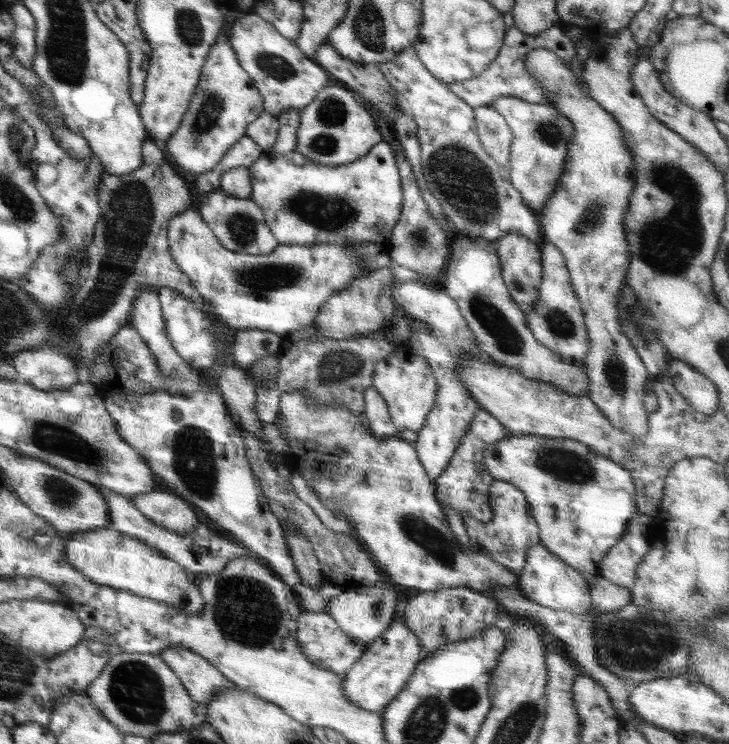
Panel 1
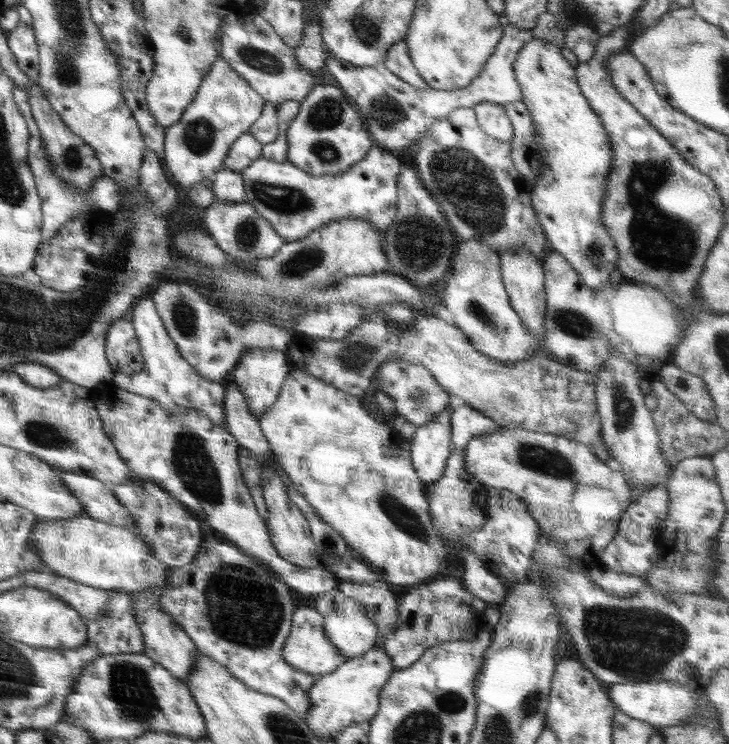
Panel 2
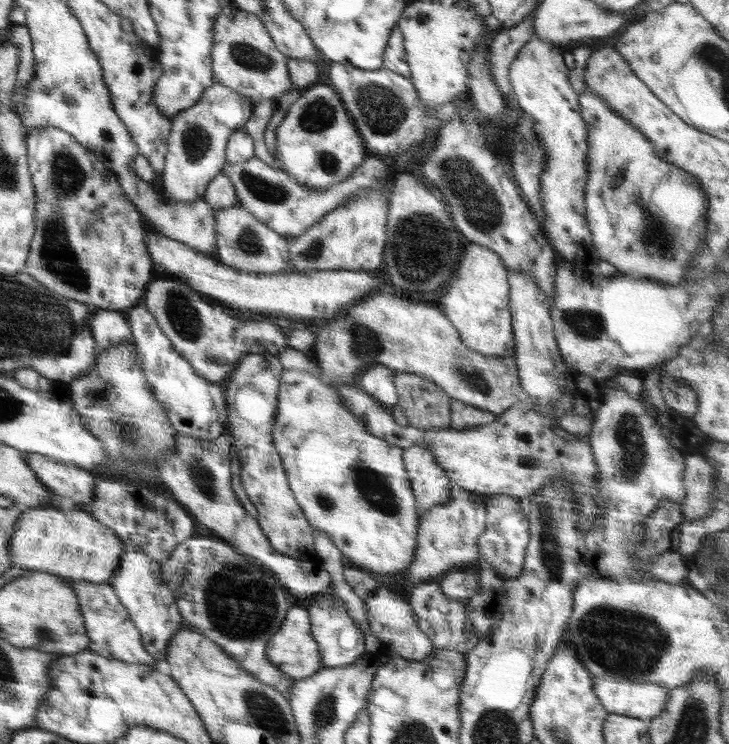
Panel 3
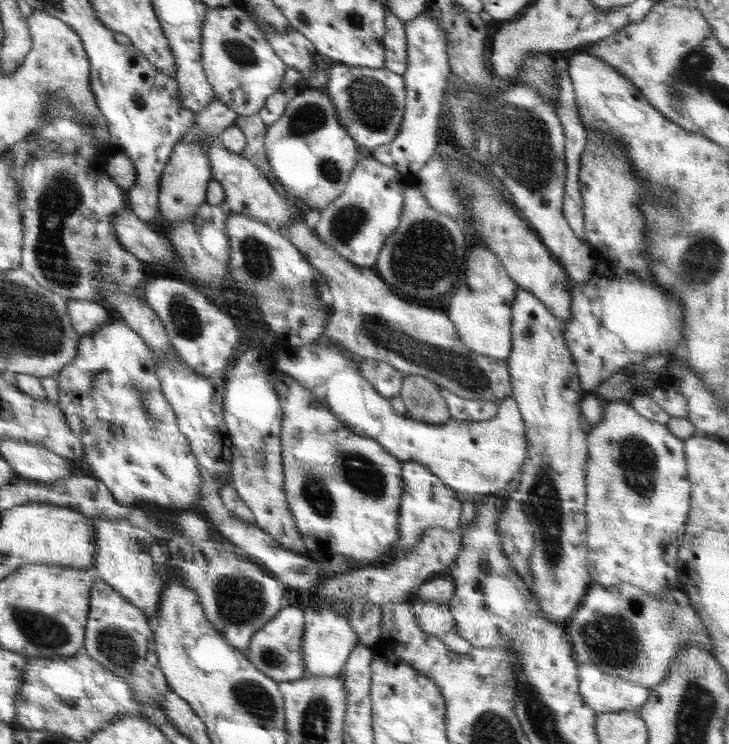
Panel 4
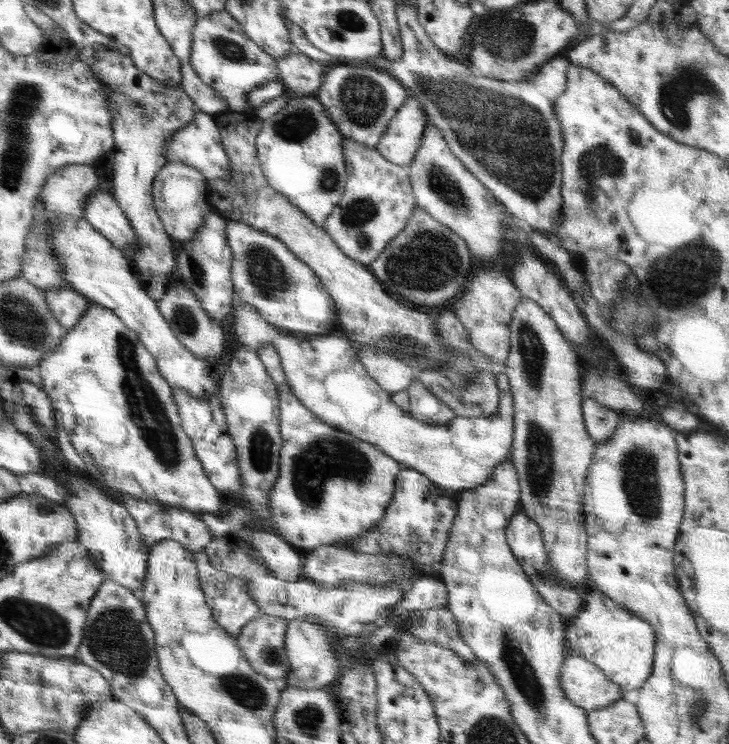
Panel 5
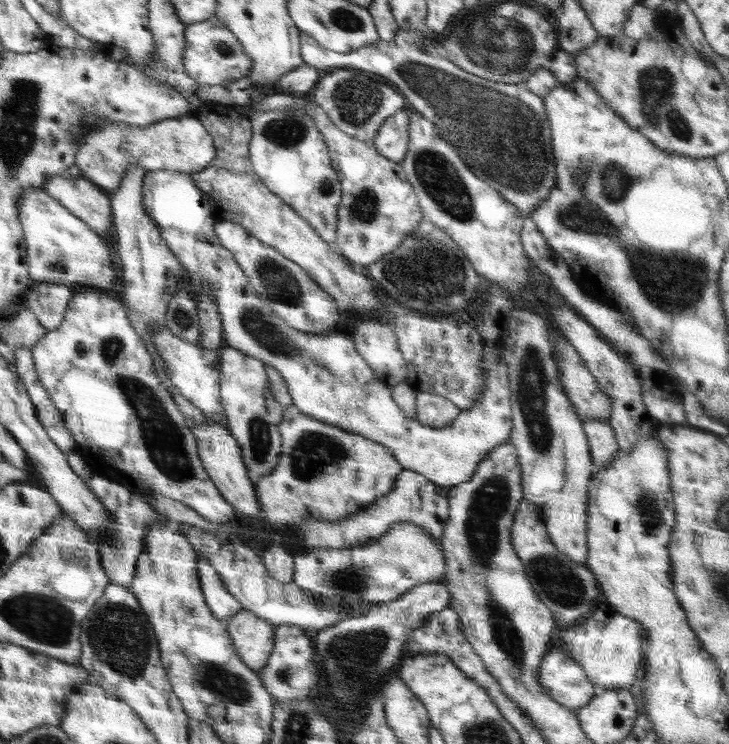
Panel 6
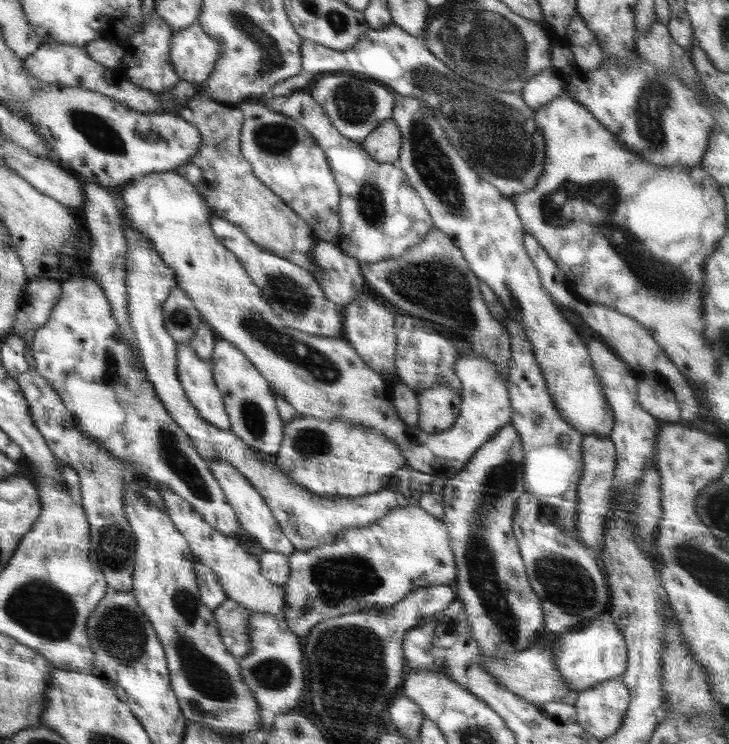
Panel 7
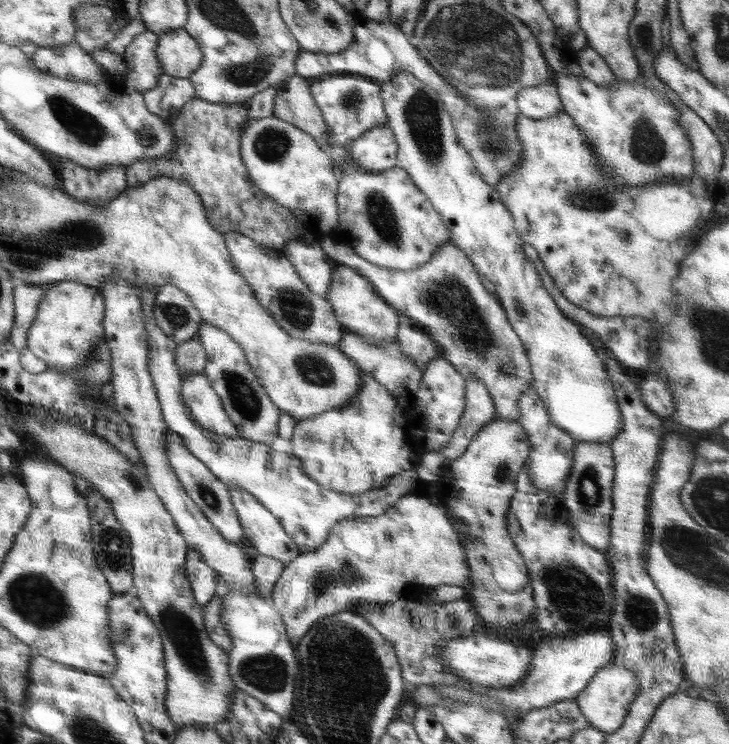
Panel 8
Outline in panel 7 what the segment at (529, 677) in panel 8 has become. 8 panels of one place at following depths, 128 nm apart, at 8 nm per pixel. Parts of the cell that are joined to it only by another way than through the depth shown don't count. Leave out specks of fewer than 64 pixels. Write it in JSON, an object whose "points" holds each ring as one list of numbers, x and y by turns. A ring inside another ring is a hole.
{"points":[[608,614,592,619,586,627,577,631,568,631,562,636,562,646,558,654,556,669,562,673,565,682,578,691,588,690,592,686,606,682,610,678,621,678,628,664,628,649,624,635]]}

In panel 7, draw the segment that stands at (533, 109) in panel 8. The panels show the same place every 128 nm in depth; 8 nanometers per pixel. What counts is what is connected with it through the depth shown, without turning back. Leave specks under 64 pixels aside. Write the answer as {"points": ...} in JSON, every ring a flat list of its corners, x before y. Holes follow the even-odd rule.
{"points":[[553,68,544,69,536,76,528,79,520,94,530,109,542,107,562,93,563,75]]}

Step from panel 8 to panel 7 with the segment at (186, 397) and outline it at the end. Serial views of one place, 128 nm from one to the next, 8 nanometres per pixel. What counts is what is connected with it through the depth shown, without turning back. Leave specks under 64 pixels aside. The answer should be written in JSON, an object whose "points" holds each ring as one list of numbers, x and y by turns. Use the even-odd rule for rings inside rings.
{"points":[[187,342,176,344,176,348,178,380,188,401,206,422,222,430,231,430,222,394,213,379,211,360,201,360]]}

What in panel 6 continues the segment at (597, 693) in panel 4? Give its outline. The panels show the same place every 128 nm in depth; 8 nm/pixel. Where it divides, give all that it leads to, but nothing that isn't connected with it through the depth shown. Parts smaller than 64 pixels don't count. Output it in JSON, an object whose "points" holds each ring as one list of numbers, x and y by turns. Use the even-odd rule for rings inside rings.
{"points":[[560,650,546,652,540,662,538,683,550,699,574,710,586,706,597,693,603,691,590,681,578,662]]}

